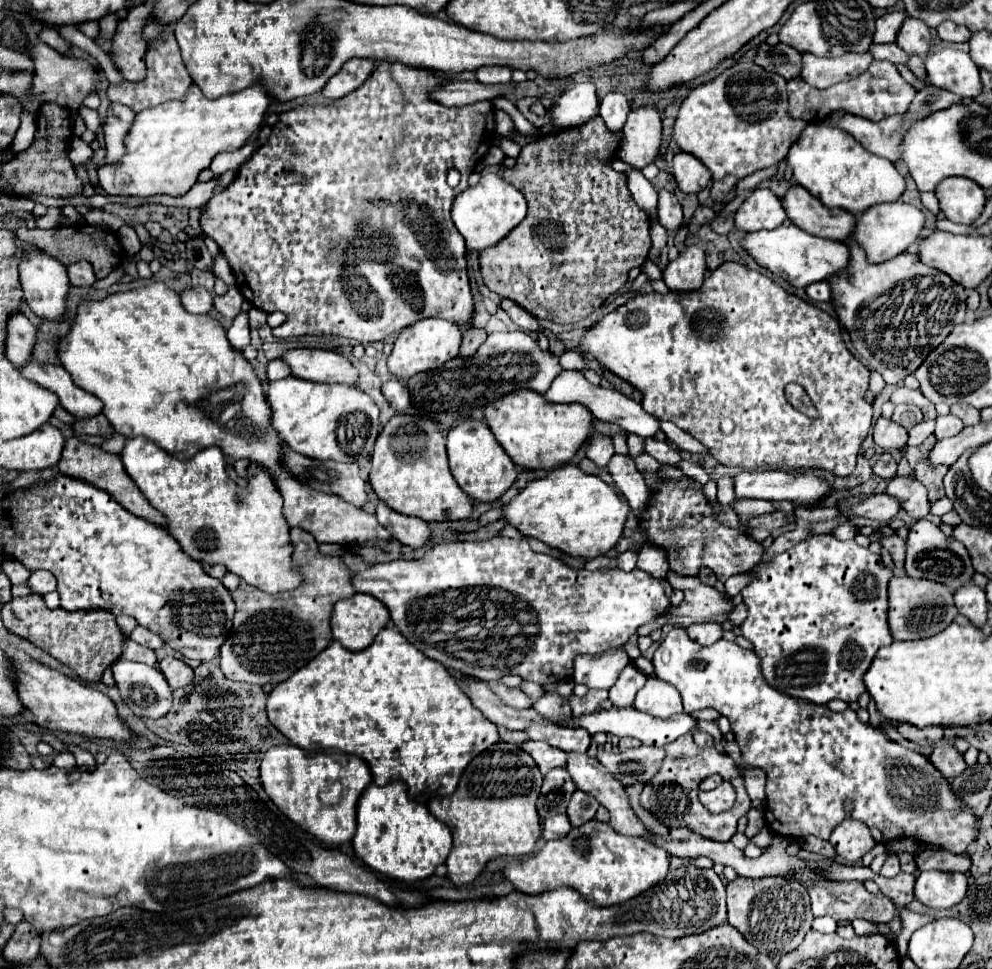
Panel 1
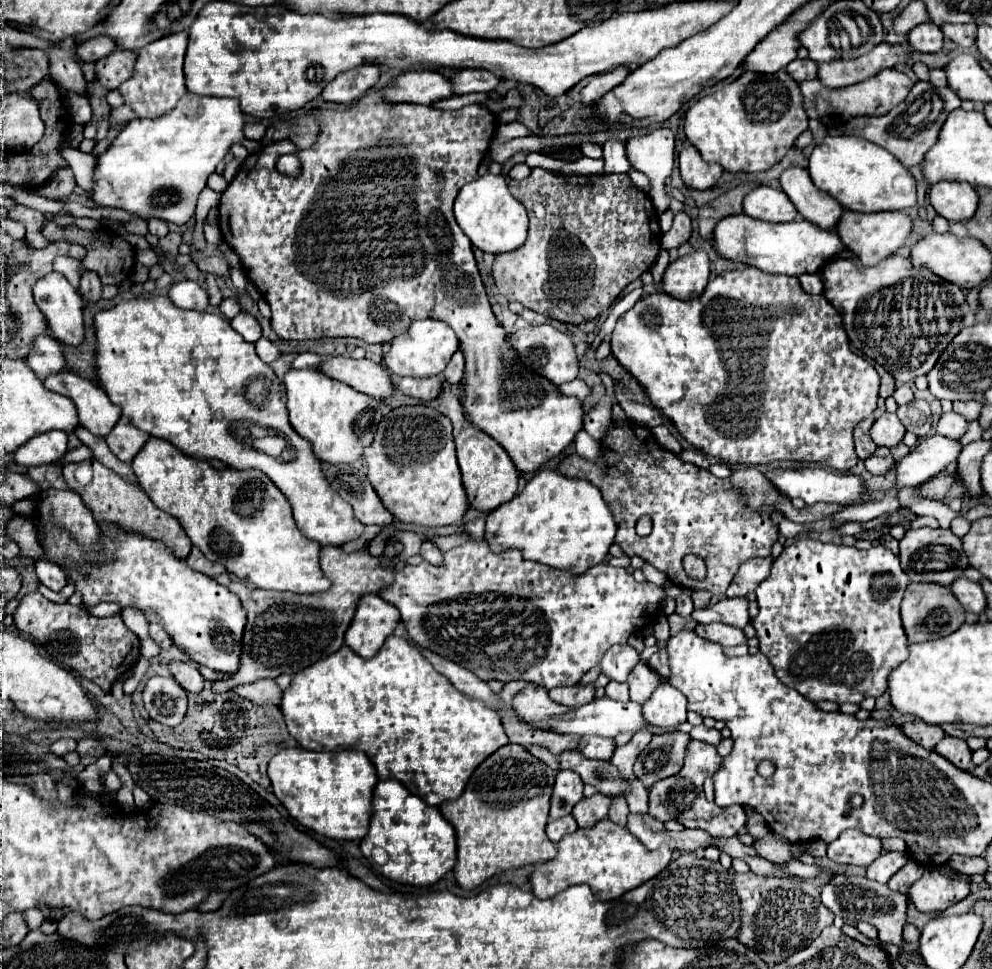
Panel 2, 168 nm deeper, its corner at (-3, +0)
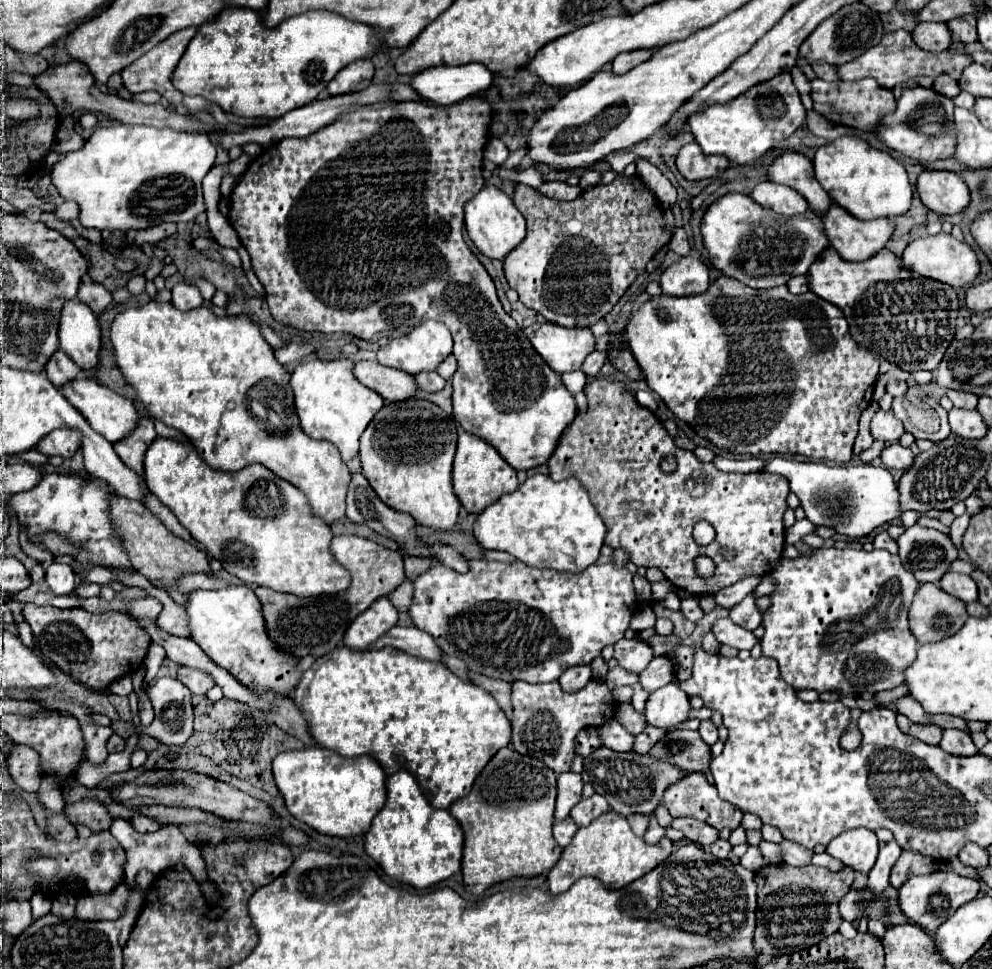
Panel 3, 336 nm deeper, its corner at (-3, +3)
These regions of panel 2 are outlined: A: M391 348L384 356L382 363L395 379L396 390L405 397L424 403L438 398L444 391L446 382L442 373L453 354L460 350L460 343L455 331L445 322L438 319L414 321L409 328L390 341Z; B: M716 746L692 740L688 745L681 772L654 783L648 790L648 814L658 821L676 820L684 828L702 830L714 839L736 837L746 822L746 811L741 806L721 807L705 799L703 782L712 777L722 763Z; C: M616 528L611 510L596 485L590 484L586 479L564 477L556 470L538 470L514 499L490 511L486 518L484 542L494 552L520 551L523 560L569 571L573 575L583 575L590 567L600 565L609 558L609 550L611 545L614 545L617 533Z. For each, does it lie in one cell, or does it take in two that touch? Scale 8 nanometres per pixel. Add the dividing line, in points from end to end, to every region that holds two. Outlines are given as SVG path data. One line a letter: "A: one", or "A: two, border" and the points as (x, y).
A: two, border (440, 375), (406, 375), (396, 377)
B: one
C: one

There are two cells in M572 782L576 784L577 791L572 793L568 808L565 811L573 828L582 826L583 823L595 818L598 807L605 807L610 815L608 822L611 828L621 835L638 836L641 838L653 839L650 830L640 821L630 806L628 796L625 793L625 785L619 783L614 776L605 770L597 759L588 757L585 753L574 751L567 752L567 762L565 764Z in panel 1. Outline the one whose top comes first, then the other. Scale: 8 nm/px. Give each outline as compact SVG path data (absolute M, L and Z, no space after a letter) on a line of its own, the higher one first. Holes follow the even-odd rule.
M574 751L567 752L567 762L565 764L572 782L576 784L577 790L584 791L594 797L601 806L608 810L610 820L608 822L611 828L621 835L638 836L641 838L653 839L650 830L640 821L630 806L628 796L625 793L625 785L619 783L614 776L605 770L597 759L588 757L585 753Z
M577 790L572 793L565 815L570 820L572 827L577 828L594 819L598 807L601 805L594 797Z

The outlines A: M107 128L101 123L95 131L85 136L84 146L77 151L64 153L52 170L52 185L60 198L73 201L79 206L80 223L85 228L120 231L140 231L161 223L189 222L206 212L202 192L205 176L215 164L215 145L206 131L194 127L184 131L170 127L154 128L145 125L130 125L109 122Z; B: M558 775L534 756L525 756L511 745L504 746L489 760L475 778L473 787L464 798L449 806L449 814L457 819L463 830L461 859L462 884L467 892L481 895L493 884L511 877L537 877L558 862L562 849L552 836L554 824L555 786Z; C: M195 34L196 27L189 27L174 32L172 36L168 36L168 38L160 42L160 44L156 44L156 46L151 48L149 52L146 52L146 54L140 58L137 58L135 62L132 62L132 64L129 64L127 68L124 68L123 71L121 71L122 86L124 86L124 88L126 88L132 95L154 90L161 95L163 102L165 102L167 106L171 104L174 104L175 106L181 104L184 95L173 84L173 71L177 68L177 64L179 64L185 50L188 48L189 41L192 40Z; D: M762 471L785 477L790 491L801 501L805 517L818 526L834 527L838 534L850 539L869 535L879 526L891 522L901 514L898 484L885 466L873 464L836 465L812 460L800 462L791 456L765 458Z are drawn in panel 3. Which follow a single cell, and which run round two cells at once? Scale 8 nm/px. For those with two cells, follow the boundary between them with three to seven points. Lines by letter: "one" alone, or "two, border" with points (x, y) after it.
A: one
B: one
C: one
D: one

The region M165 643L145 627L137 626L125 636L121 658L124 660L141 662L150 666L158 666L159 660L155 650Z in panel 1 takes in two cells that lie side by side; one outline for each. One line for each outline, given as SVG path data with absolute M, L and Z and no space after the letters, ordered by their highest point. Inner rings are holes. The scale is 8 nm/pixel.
M141 626L134 628L128 636L131 640L135 641L135 643L139 643L140 646L153 650L157 650L159 647L165 645L161 637L158 637L158 635L151 633L151 631Z
M128 635L123 642L121 658L124 660L141 662L150 666L158 666L159 660L155 650L140 646L139 643L131 640Z

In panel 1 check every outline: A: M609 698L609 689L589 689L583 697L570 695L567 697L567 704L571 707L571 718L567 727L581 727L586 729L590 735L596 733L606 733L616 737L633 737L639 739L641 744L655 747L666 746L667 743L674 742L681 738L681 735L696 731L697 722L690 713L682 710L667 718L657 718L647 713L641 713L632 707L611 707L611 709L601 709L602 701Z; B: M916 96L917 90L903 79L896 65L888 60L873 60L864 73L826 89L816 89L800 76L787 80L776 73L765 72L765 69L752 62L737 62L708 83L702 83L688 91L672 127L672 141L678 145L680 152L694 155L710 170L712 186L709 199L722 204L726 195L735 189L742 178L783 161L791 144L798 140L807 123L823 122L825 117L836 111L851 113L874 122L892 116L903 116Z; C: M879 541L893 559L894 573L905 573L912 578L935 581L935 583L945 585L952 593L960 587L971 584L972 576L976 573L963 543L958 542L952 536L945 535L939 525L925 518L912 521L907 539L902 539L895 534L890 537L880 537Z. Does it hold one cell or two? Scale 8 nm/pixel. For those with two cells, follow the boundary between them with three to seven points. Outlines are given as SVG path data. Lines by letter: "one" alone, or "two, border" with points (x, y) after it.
A: two, border (600, 709), (590, 714), (584, 714), (580, 718), (571, 718)
B: two, border (787, 80), (785, 88), (788, 115), (806, 123)
C: two, border (905, 539), (905, 556), (904, 572)

